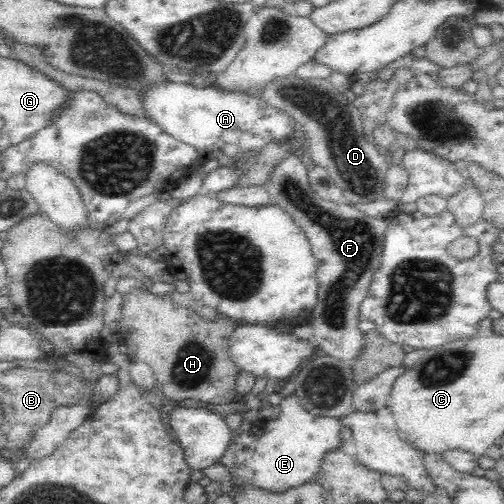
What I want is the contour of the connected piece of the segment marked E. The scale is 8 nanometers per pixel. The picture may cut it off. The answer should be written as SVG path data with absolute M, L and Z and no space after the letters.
M295 396L283 398L281 413L274 420L255 423L251 430L235 435L221 462L238 473L236 484L256 483L272 491L310 480L320 472L326 454L344 446L342 421L334 417L316 416L304 410Z

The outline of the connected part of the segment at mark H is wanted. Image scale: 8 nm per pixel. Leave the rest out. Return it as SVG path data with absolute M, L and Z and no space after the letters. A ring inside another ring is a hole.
M141 281L136 286L132 286L126 294L121 294L122 302L119 304L120 317L118 322L118 338L122 338L125 345L125 358L130 362L145 362L152 368L156 377L156 384L161 388L161 394L168 398L196 398L202 402L226 402L226 398L234 396L232 384L236 378L236 368L234 361L230 360L228 353L228 345L230 335L233 333L234 322L230 322L228 317L217 316L206 318L202 312L190 308L190 306L182 306L178 302L174 302L172 298L158 294L152 289L148 281ZM214 382L214 396L190 396L190 388L202 388L202 386L210 386Z

